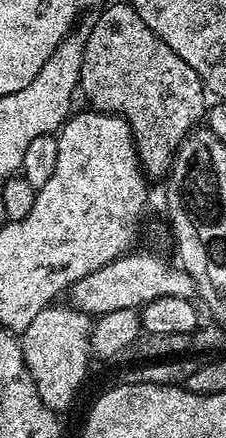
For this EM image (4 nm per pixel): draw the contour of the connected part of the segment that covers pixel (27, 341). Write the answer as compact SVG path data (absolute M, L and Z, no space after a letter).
M54 302L48 308L39 310L31 326L19 333L23 358L35 382L35 390L39 390L39 398L43 398L45 405L58 414L64 414L72 406L85 380L85 371L91 361L89 336L93 332L93 320L89 313L61 303Z

